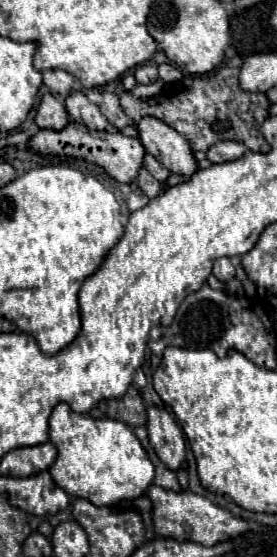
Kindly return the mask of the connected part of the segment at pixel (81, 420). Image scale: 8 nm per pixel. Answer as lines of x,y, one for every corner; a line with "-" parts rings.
59,403
49,417
49,441
57,447
57,459
49,467
53,481
69,495
109,507
123,499
137,499
151,485
155,471
135,433
115,419
93,419

